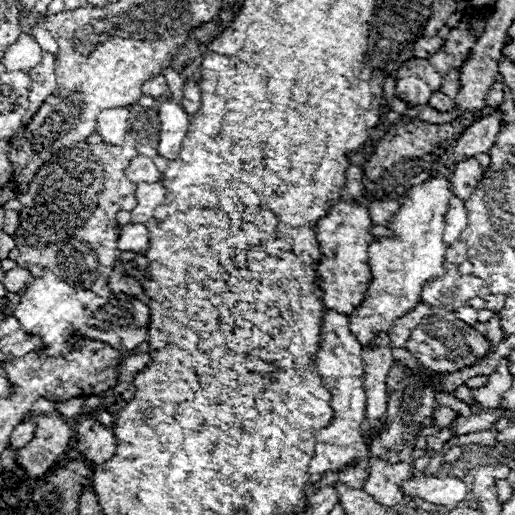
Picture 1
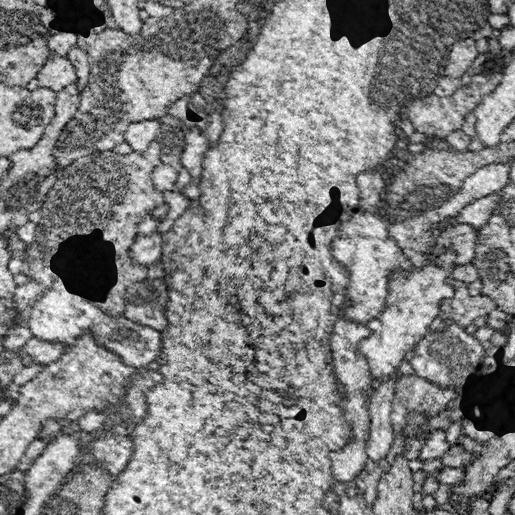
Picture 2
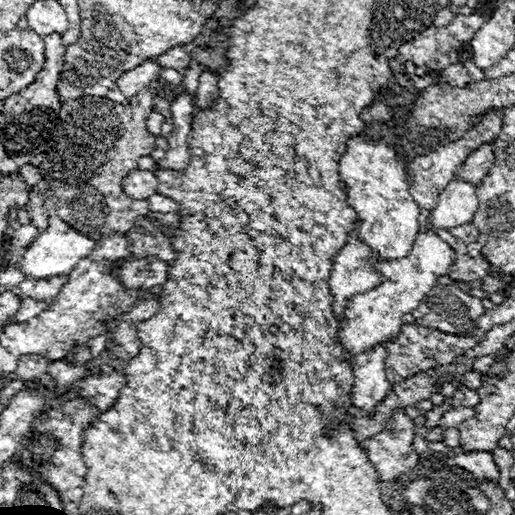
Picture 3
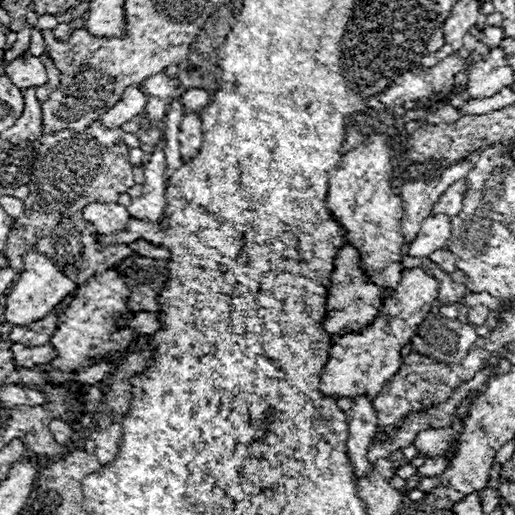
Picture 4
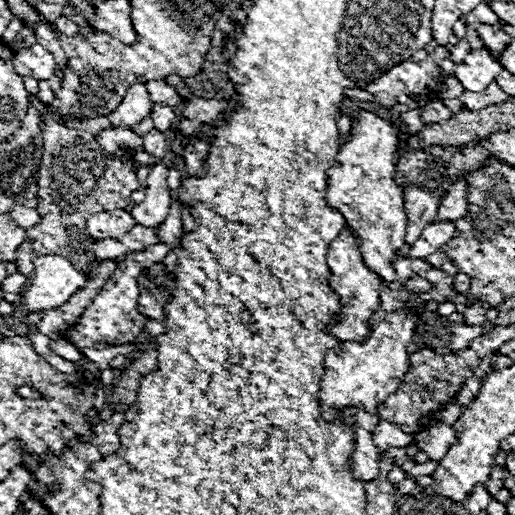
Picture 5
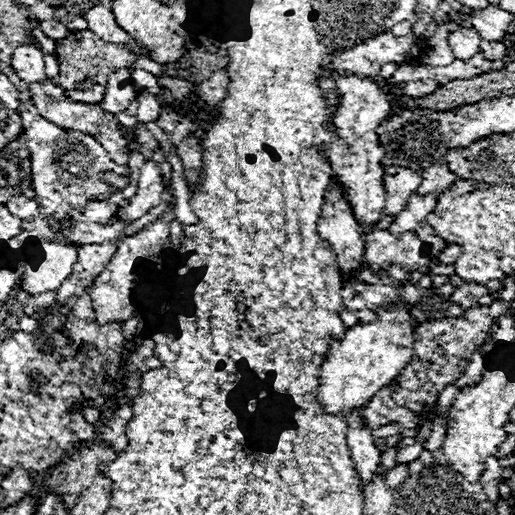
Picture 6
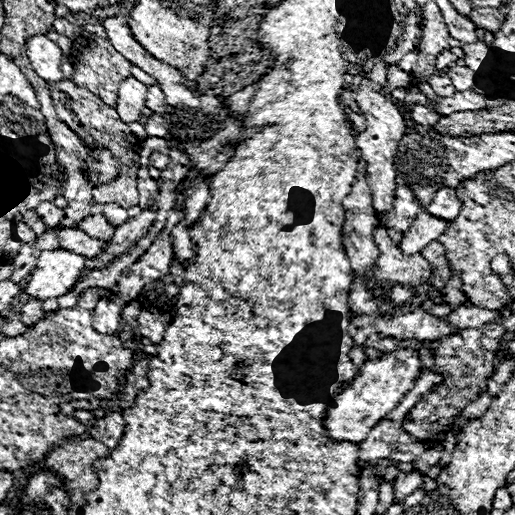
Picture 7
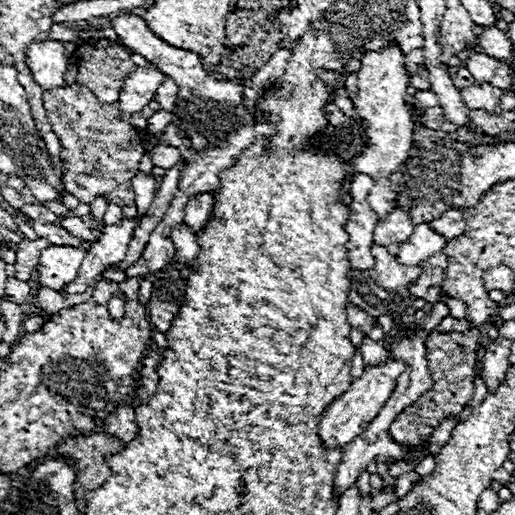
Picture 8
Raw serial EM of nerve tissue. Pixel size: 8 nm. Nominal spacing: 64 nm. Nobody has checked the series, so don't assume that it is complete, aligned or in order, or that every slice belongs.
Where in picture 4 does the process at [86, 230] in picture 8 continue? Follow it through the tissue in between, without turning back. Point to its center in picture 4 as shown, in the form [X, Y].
[108, 220]

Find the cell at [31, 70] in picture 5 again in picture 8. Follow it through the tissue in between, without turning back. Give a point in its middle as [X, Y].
[47, 61]

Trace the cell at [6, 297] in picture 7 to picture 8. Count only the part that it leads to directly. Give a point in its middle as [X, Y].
[19, 290]

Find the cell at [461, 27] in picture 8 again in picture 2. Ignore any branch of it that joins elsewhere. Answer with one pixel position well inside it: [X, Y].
[465, 52]

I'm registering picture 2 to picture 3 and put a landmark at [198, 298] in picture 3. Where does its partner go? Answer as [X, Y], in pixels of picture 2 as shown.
[197, 372]

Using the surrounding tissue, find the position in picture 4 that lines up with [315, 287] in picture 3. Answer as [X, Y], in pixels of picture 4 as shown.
[306, 327]

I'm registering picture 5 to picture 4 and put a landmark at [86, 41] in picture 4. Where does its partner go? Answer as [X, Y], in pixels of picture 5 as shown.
[88, 33]

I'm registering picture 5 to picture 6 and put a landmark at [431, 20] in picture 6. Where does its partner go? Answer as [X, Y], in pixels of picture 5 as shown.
[447, 50]

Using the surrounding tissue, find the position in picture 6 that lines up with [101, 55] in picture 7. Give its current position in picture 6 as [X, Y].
[90, 51]

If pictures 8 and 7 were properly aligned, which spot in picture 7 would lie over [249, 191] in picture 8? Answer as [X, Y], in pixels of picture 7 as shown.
[250, 183]

